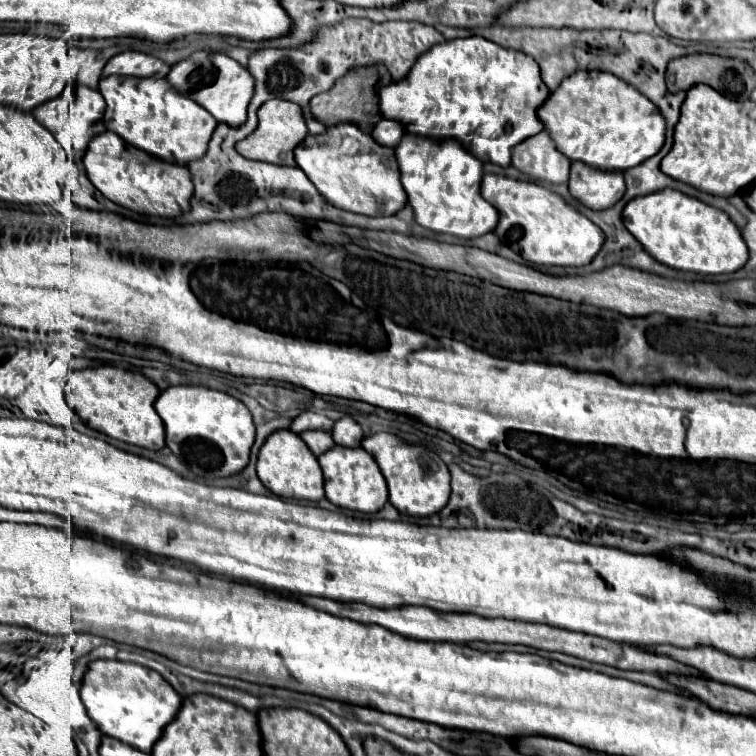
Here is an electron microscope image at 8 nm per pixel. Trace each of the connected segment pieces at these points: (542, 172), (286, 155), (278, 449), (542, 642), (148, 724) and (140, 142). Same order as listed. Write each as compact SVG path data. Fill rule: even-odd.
M541 131L513 149L511 165L539 181L567 183L571 161L555 149L549 133Z
M271 99L265 105L259 107L257 111L259 123L257 129L245 137L243 141L239 141L235 145L237 153L249 159L259 159L259 161L267 161L273 165L295 165L293 159L293 149L307 137L307 125L301 113L301 107L297 107L291 101L281 101L281 99Z
M275 431L267 437L265 445L259 451L257 475L261 483L281 499L301 499L301 501L321 501L323 491L323 473L319 469L317 457L293 431Z
M363 607L363 613L359 613L359 619L365 619L367 623L373 623L373 617L381 617L381 627L401 633L403 637L411 637L417 641L449 641L449 643L473 643L473 641L485 641L485 643L521 643L535 649L545 651L561 651L573 657L581 657L593 663L603 663L619 669L631 669L631 671L659 671L659 673L681 673L681 675L699 675L695 669L689 669L677 661L671 661L667 657L651 655L641 649L629 647L629 645L617 645L615 641L605 641L601 637L585 637L585 633L569 633L567 629L557 629L551 625L537 625L537 623L525 623L525 621L511 621L511 619L487 619L477 617L473 613L433 613L431 609L421 607L401 607L401 609L369 609Z
M107 659L89 663L89 669L81 683L81 699L87 715L103 735L133 745L143 753L151 753L165 725L173 721L177 709L181 707L181 697L157 671L135 663Z
M113 75L99 81L99 93L107 103L103 117L105 127L117 133L129 145L143 149L145 153L155 155L163 161L179 165L187 165L189 161L201 159L205 155L217 121L195 101L179 95L165 79Z

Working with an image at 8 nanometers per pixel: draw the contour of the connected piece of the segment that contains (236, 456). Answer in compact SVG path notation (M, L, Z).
M169 387L155 401L155 409L165 423L167 447L191 467L199 479L229 477L241 473L249 463L249 451L255 441L255 427L249 409L225 395L207 387Z

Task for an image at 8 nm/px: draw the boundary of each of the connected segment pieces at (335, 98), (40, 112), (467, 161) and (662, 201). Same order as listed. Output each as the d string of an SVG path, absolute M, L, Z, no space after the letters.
M381 63L371 65L371 67L351 69L347 75L339 77L329 91L325 91L321 95L315 95L311 99L311 113L325 127L339 125L339 123L345 123L347 121L347 123L357 125L363 133L371 133L373 127L375 127L375 123L381 121L377 93L379 93L381 87L385 87L389 83L391 83L391 75L385 69L385 65L381 65Z
M57 97L45 105L39 105L37 109L33 109L33 117L55 135L65 125L67 101L63 97Z
M403 135L395 147L401 171L401 183L413 207L415 221L435 233L449 233L463 239L475 239L497 227L497 209L481 197L481 161L465 151L457 141L431 141L417 135Z
M663 189L631 199L621 217L629 233L653 259L679 271L703 275L733 273L741 269L749 257L747 245L743 243L737 225L727 217L727 213L675 189Z

